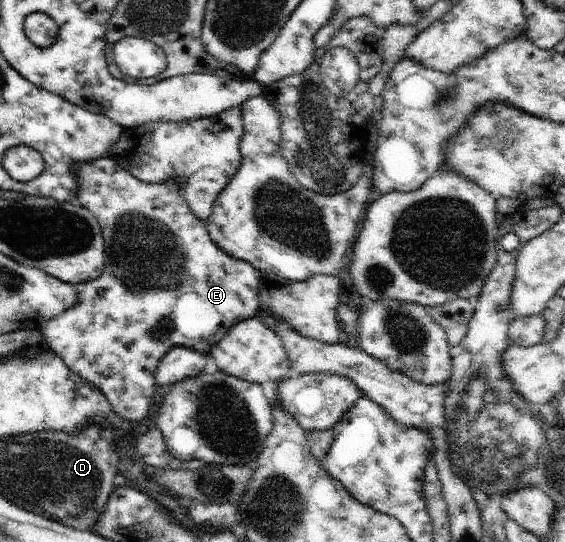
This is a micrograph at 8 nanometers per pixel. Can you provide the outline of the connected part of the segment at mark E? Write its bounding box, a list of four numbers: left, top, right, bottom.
[39,156,263,420]

